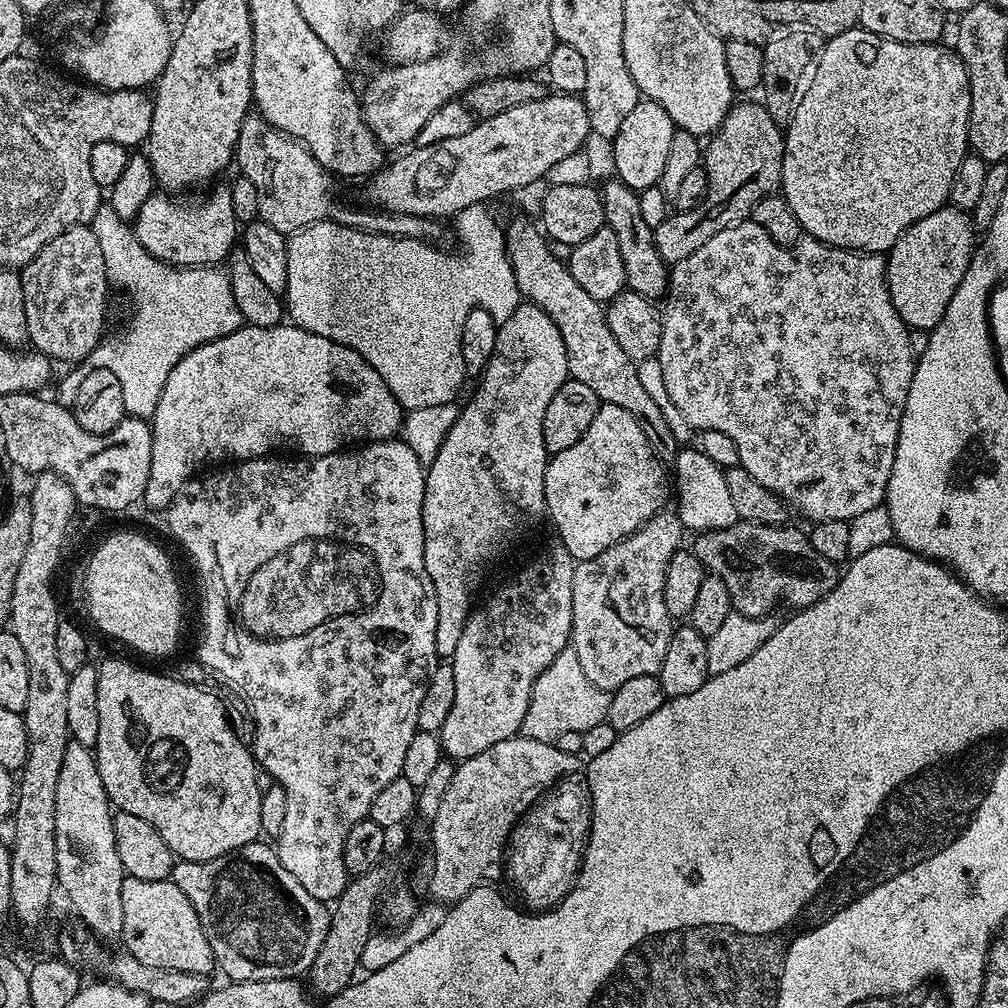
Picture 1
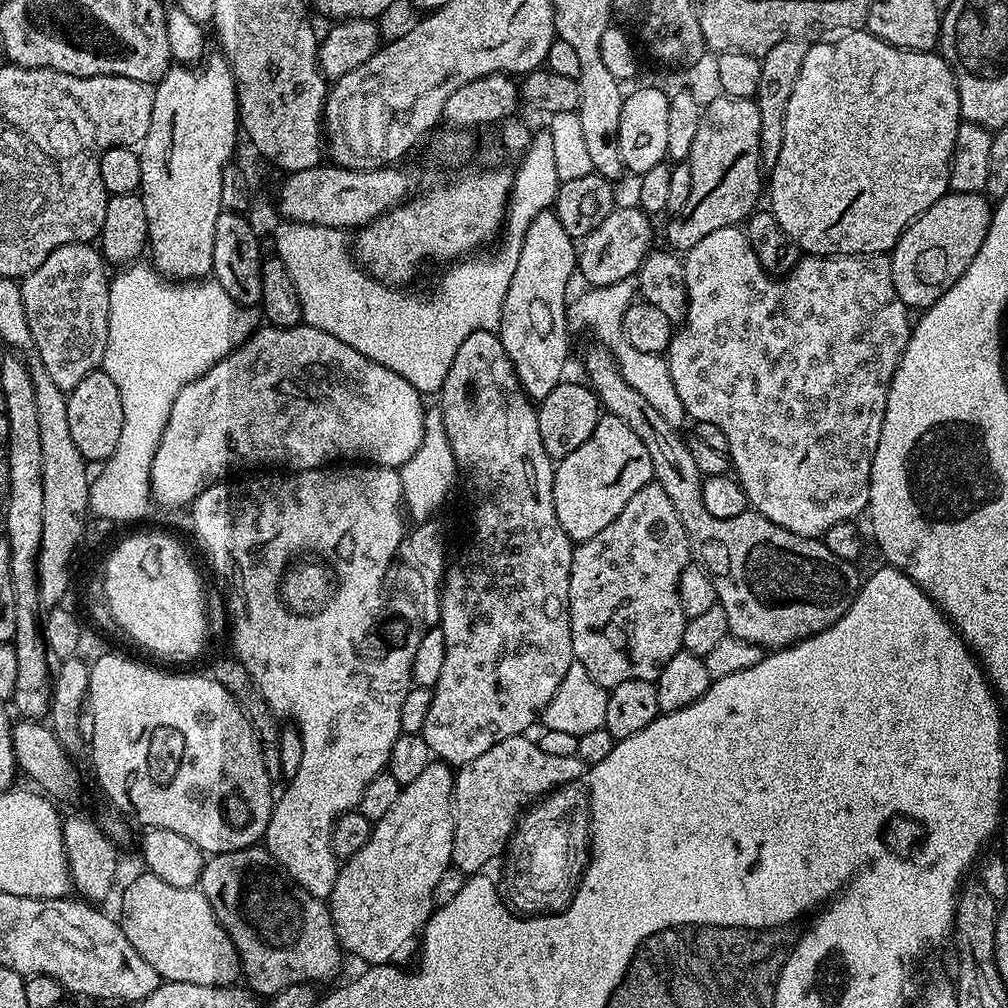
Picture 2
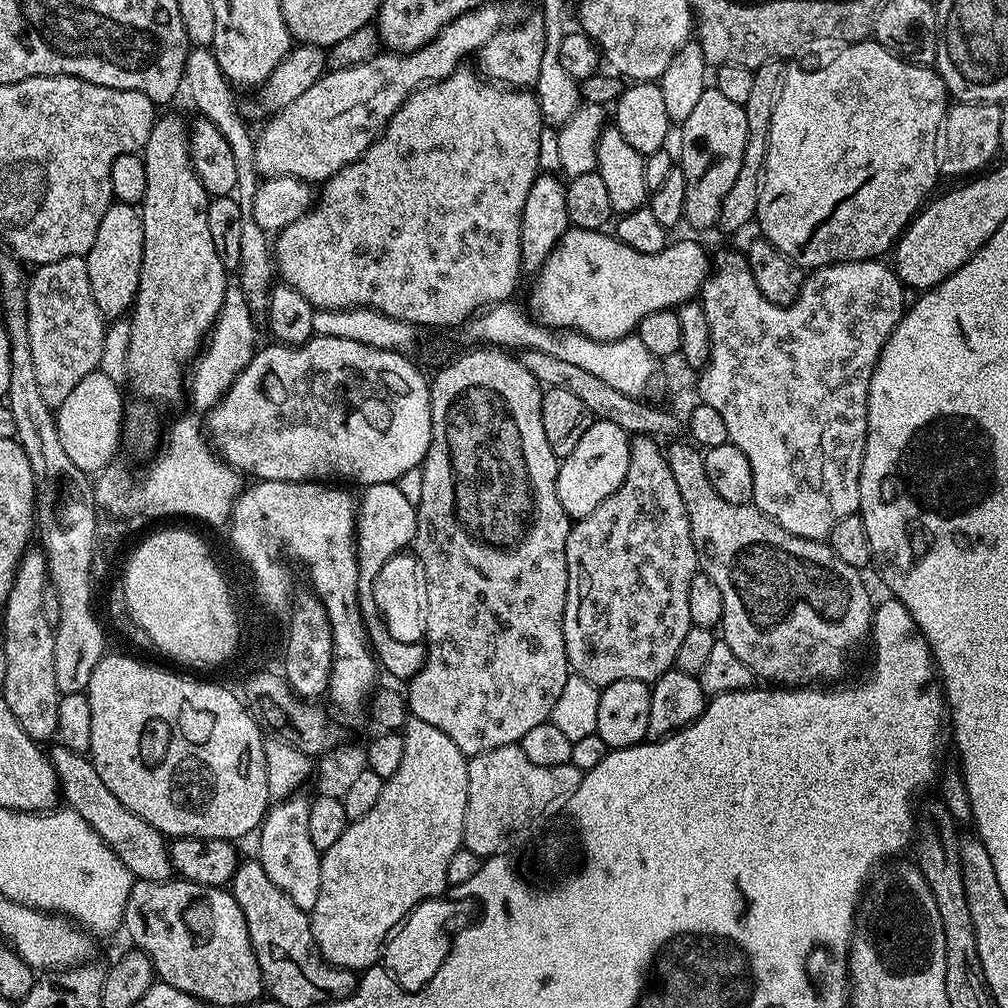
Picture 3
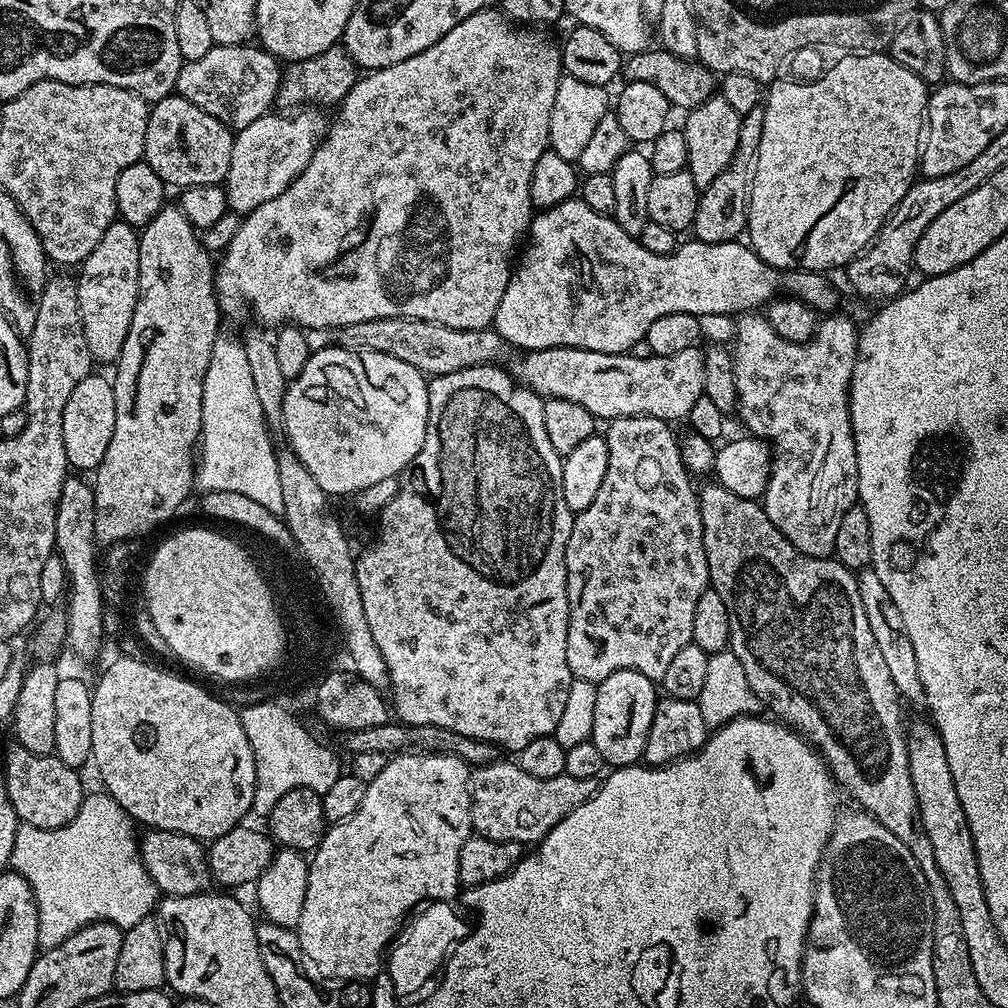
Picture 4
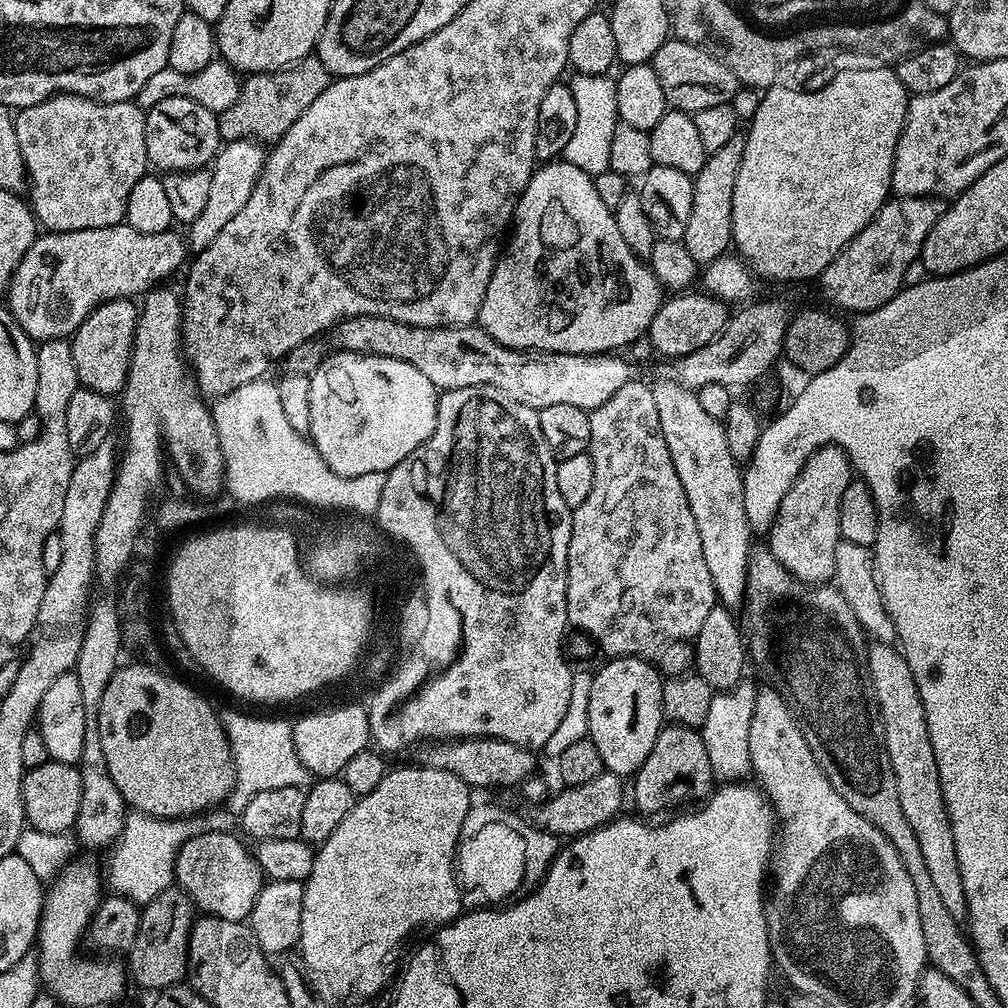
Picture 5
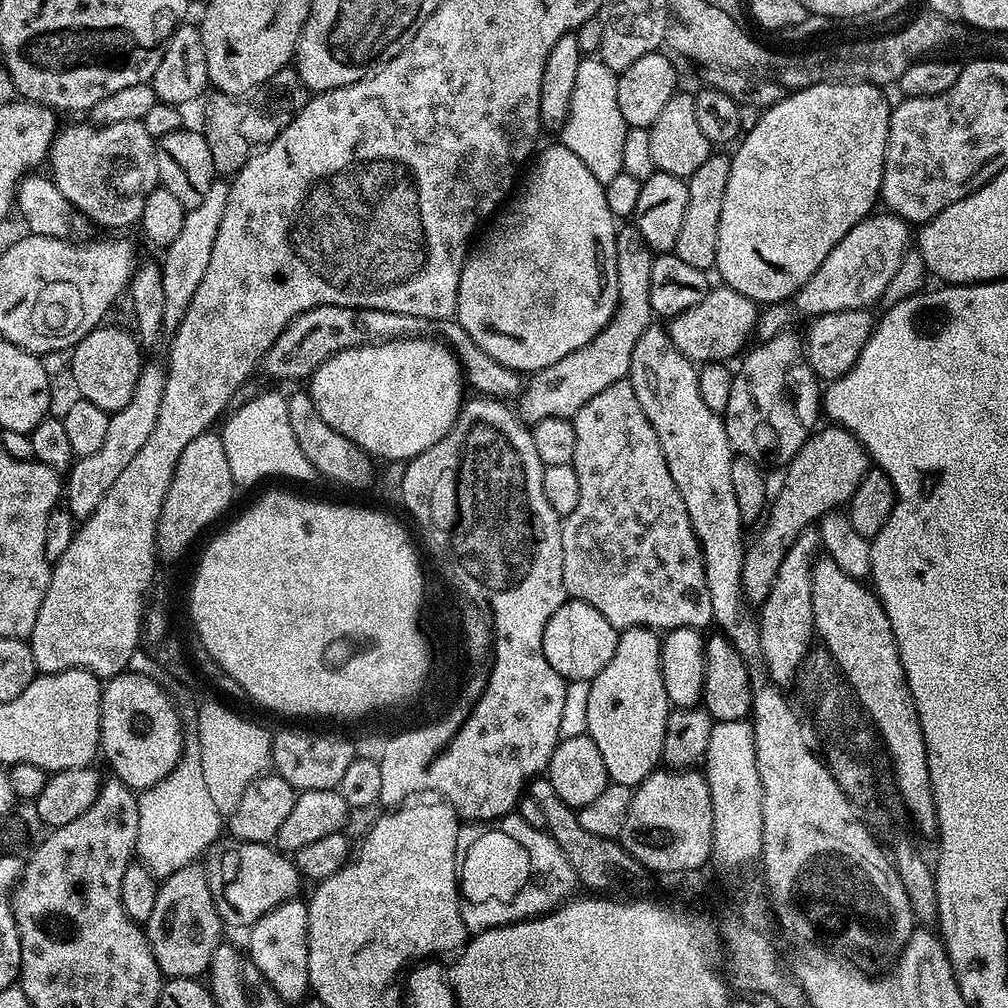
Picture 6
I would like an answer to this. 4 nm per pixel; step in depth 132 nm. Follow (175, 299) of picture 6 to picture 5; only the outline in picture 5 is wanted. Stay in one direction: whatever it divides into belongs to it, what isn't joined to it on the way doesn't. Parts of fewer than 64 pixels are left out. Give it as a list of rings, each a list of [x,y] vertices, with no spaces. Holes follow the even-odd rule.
[[[229,140],[216,153],[216,159],[210,165],[212,177],[206,207],[186,228],[186,243],[193,253],[206,250],[206,246],[210,246],[210,242],[214,242],[214,238],[218,238],[219,232],[226,227],[226,222],[230,222],[230,218],[234,218],[234,214],[246,206],[264,169],[266,152],[260,148],[263,147],[255,140]]]

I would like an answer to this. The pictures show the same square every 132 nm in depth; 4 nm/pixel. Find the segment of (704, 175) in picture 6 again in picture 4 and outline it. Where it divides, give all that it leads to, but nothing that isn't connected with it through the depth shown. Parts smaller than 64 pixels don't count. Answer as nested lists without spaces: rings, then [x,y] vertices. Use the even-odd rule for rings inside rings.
[[[763,107],[750,110],[750,114],[740,117],[738,150],[734,154],[730,166],[726,166],[726,170],[722,170],[722,174],[718,174],[718,178],[714,178],[714,182],[710,182],[708,187],[703,189],[698,202],[698,210],[694,214],[694,222],[690,229],[691,235],[695,239],[711,244],[726,242],[737,239],[747,229],[748,190],[752,183],[752,169],[756,167],[758,142],[762,142],[763,121]]]

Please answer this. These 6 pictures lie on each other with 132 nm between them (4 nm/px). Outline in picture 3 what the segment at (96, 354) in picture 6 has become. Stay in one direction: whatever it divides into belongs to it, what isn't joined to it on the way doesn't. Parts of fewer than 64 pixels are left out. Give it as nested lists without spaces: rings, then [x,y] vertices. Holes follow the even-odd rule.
[[[112,203],[98,222],[98,235],[87,254],[88,277],[94,302],[105,318],[120,318],[136,302],[136,291],[142,274],[144,227],[140,208],[135,204]]]

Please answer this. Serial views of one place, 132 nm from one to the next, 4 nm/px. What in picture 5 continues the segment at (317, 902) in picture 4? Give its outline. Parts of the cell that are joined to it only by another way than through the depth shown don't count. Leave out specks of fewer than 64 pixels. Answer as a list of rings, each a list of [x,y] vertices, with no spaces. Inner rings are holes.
[[[423,766],[415,767],[393,767],[382,778],[382,782],[378,782],[378,786],[374,786],[374,790],[370,790],[370,794],[359,797],[353,803],[350,814],[346,814],[346,818],[342,818],[342,822],[338,822],[338,830],[334,830],[334,834],[330,834],[330,838],[326,838],[323,844],[315,849],[316,857],[314,858],[312,872],[307,880],[303,881],[302,930],[300,931],[298,952],[304,955],[304,960],[302,959],[303,967],[309,973],[312,971],[333,992],[333,994],[331,993],[333,997],[353,996],[356,1000],[368,1000],[371,996],[378,995],[388,983],[390,983],[389,985],[393,983],[394,977],[401,967],[400,951],[403,950],[404,943],[419,928],[439,930],[451,924],[457,916],[461,915],[462,893],[455,865],[456,843],[460,837],[462,822],[466,818],[468,809],[472,807],[474,800],[473,797],[468,797],[470,789],[468,785],[462,782],[462,778],[458,778],[446,770],[434,770],[433,768],[425,768]]]

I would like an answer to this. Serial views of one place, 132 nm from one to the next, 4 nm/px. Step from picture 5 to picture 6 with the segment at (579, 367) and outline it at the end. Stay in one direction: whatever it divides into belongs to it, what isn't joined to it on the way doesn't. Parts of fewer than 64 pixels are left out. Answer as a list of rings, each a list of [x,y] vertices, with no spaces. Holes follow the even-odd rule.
[[[319,304],[316,308],[298,314],[284,327],[274,346],[270,346],[265,354],[262,368],[269,372],[267,375],[273,381],[307,381],[318,370],[318,366],[322,366],[322,362],[342,350],[361,348],[367,344],[384,344],[387,340],[402,340],[405,336],[436,337],[447,344],[456,355],[456,361],[464,371],[464,379],[470,385],[471,391],[473,388],[473,393],[487,398],[519,397],[522,391],[521,373],[502,366],[502,362],[494,362],[494,358],[490,358],[490,354],[486,354],[486,350],[482,350],[482,346],[478,346],[478,342],[474,342],[474,338],[470,338],[466,330],[462,330],[456,319],[427,320],[414,314],[394,314],[390,310]]]

